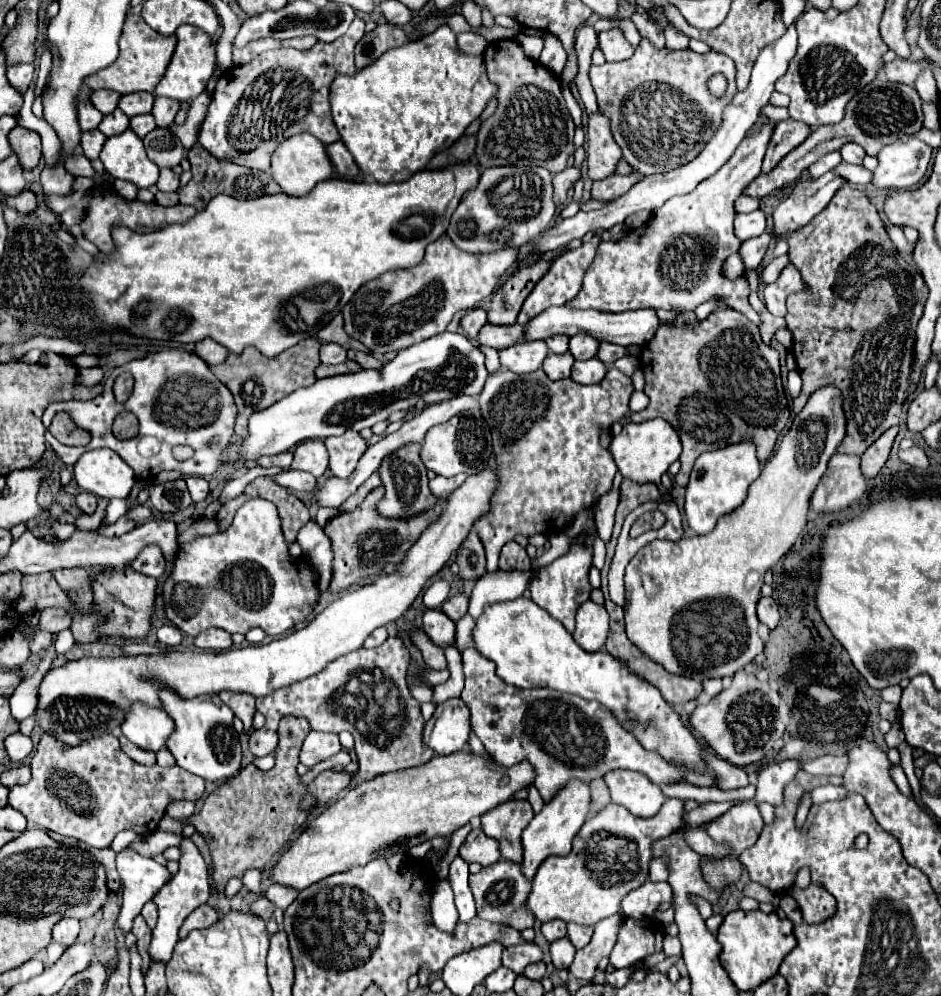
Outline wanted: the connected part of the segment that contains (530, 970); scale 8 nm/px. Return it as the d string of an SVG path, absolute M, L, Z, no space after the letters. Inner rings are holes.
M535 962L535 964L527 966L527 968L523 970L523 976L531 978L531 980L541 980L541 978L545 976L545 964L543 964L543 962Z

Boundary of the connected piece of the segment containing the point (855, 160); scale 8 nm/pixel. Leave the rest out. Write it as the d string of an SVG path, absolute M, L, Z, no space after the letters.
M847 142L847 144L843 144L839 152L841 152L843 162L847 162L847 164L861 164L863 158L865 158L863 148L859 148L855 142Z

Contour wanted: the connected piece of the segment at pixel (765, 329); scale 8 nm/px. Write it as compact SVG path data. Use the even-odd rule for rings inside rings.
M765 308L759 312L759 318L761 318L759 330L761 330L761 338L763 338L765 344L771 344L771 338L775 336L775 332L779 328L787 328L787 322L783 318L777 318L777 316L769 314Z

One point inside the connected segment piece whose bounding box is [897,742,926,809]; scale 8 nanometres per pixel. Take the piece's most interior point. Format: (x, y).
(905, 750)

